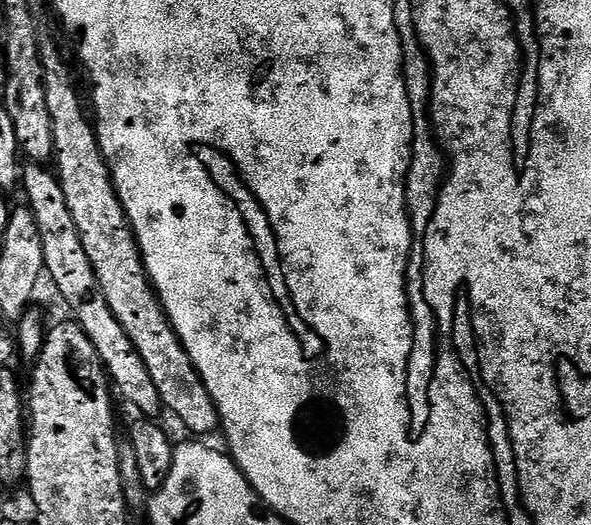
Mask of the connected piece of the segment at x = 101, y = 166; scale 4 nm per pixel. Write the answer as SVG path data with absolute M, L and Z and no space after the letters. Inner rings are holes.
M47 31L40 32L39 46L41 47L43 74L47 84L49 119L53 123L53 147L55 148L53 169L61 183L61 191L65 191L65 200L69 202L69 212L73 215L73 223L77 223L77 235L81 235L81 244L85 246L85 255L89 255L89 263L97 275L97 283L101 283L101 291L105 295L109 307L113 310L113 315L117 315L117 323L121 323L125 335L129 335L129 340L133 342L137 355L141 355L142 361L145 362L145 367L149 370L150 377L153 378L153 384L157 387L157 395L161 395L163 400L164 410L168 414L171 412L191 432L188 434L199 439L207 439L214 429L216 432L220 428L217 407L213 403L197 367L193 367L193 359L189 359L181 339L171 326L167 312L164 311L163 305L159 301L159 294L151 286L151 278L147 276L147 268L143 266L143 256L139 250L135 232L131 230L131 224L123 210L119 193L115 190L111 168L103 158L92 118L89 116L88 110L87 113L83 110L83 101L79 98L75 77L71 74L71 69L67 66L67 61L63 58L58 43L47 34Z

